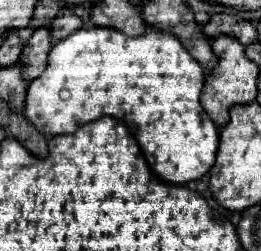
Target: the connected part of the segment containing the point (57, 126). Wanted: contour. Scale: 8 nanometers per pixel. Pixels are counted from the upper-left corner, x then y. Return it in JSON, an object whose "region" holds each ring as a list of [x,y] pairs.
{"region":[[[85,26],[53,46],[47,70],[29,84],[25,116],[41,134],[47,136],[75,132],[81,124],[99,120],[101,116],[121,118],[125,124],[129,124],[151,172],[163,182],[187,184],[209,172],[219,148],[217,126],[199,100],[203,82],[205,78],[201,64],[171,32],[149,30],[141,36],[127,36],[117,28]]]}

